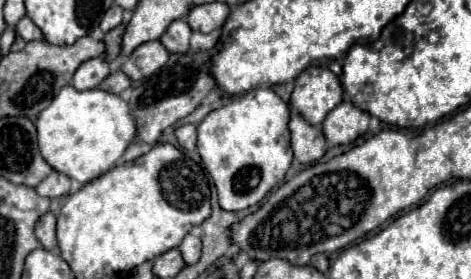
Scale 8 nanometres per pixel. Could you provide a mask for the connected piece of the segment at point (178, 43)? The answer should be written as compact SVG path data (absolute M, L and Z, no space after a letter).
M176 19L170 23L168 31L162 35L160 41L170 53L186 53L190 47L190 37L192 29L186 23L186 19Z

